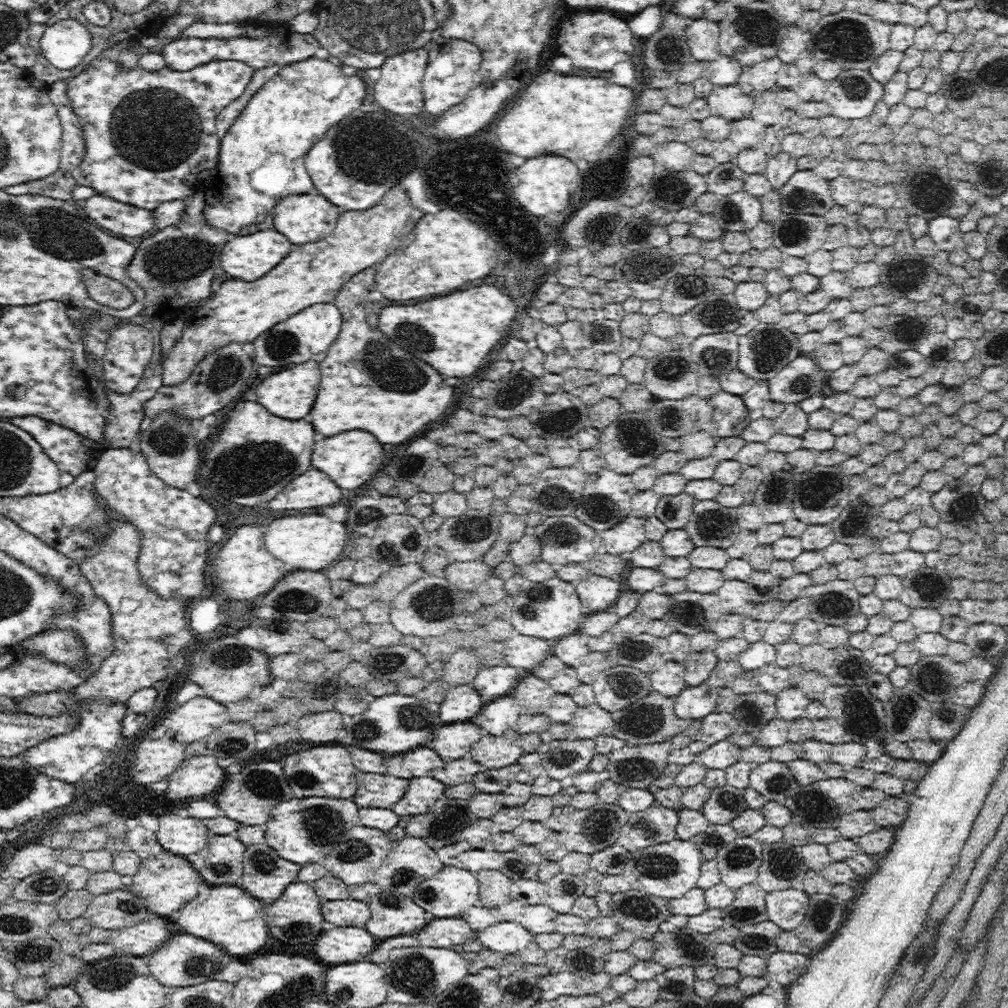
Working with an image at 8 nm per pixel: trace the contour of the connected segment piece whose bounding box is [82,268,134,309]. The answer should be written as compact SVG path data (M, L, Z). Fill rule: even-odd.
M91 268L82 270L82 276L90 298L96 302L115 309L125 309L134 302L134 295L121 282L112 280Z

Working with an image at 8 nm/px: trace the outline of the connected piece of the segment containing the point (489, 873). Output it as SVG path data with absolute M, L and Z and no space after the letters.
M482 869L474 875L480 882L480 900L484 902L484 906L492 908L510 900L510 884L513 880L502 872Z

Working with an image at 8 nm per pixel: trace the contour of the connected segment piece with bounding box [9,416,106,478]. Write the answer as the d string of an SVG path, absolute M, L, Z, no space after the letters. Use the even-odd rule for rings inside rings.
M18 416L9 421L30 432L58 468L69 472L74 478L93 468L106 449L99 442L78 436L77 432L70 432L70 429L59 424L44 422L38 416Z

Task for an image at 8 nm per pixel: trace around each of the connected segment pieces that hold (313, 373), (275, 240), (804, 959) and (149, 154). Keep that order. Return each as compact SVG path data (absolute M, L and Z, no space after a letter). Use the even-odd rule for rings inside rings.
M308 360L292 370L270 374L258 388L256 396L262 406L280 418L304 418L314 404L320 384L318 362Z
M260 230L256 234L238 234L223 248L222 268L234 278L246 278L252 282L286 258L292 244L276 230Z
M778 951L767 958L766 976L769 980L776 980L784 986L791 985L798 980L803 970L809 965L810 956L798 952Z
M98 58L92 65L90 65L78 76L70 79L66 91L70 98L74 113L82 123L84 129L84 145L86 145L86 154L80 162L80 166L75 168L73 176L77 185L90 186L96 193L113 198L116 201L126 203L128 205L137 206L146 210L154 210L163 202L172 200L183 200L190 194L200 188L200 172L204 170L211 170L217 166L219 157L220 140L218 140L215 127L215 122L218 114L226 109L231 103L242 96L242 92L246 90L246 86L252 81L255 70L248 64L242 61L212 61L205 65L198 66L193 70L186 70L186 72L174 71L165 67L162 71L142 71L140 67L136 66L134 69L122 69L120 62L116 59Z

